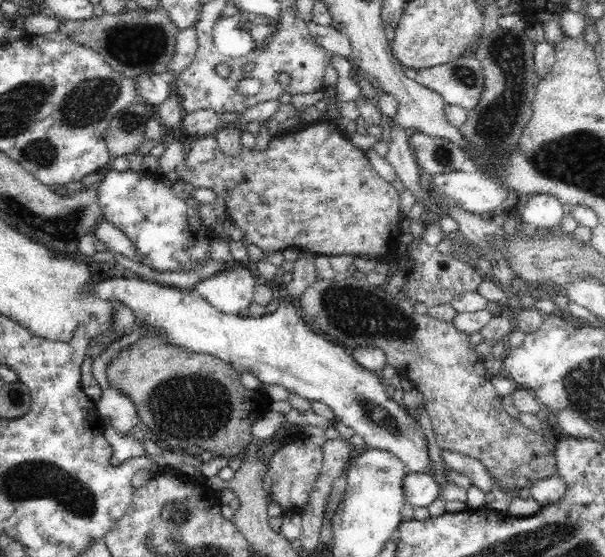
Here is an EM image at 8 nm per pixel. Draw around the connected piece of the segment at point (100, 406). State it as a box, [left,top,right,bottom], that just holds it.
[94,390,141,435]

